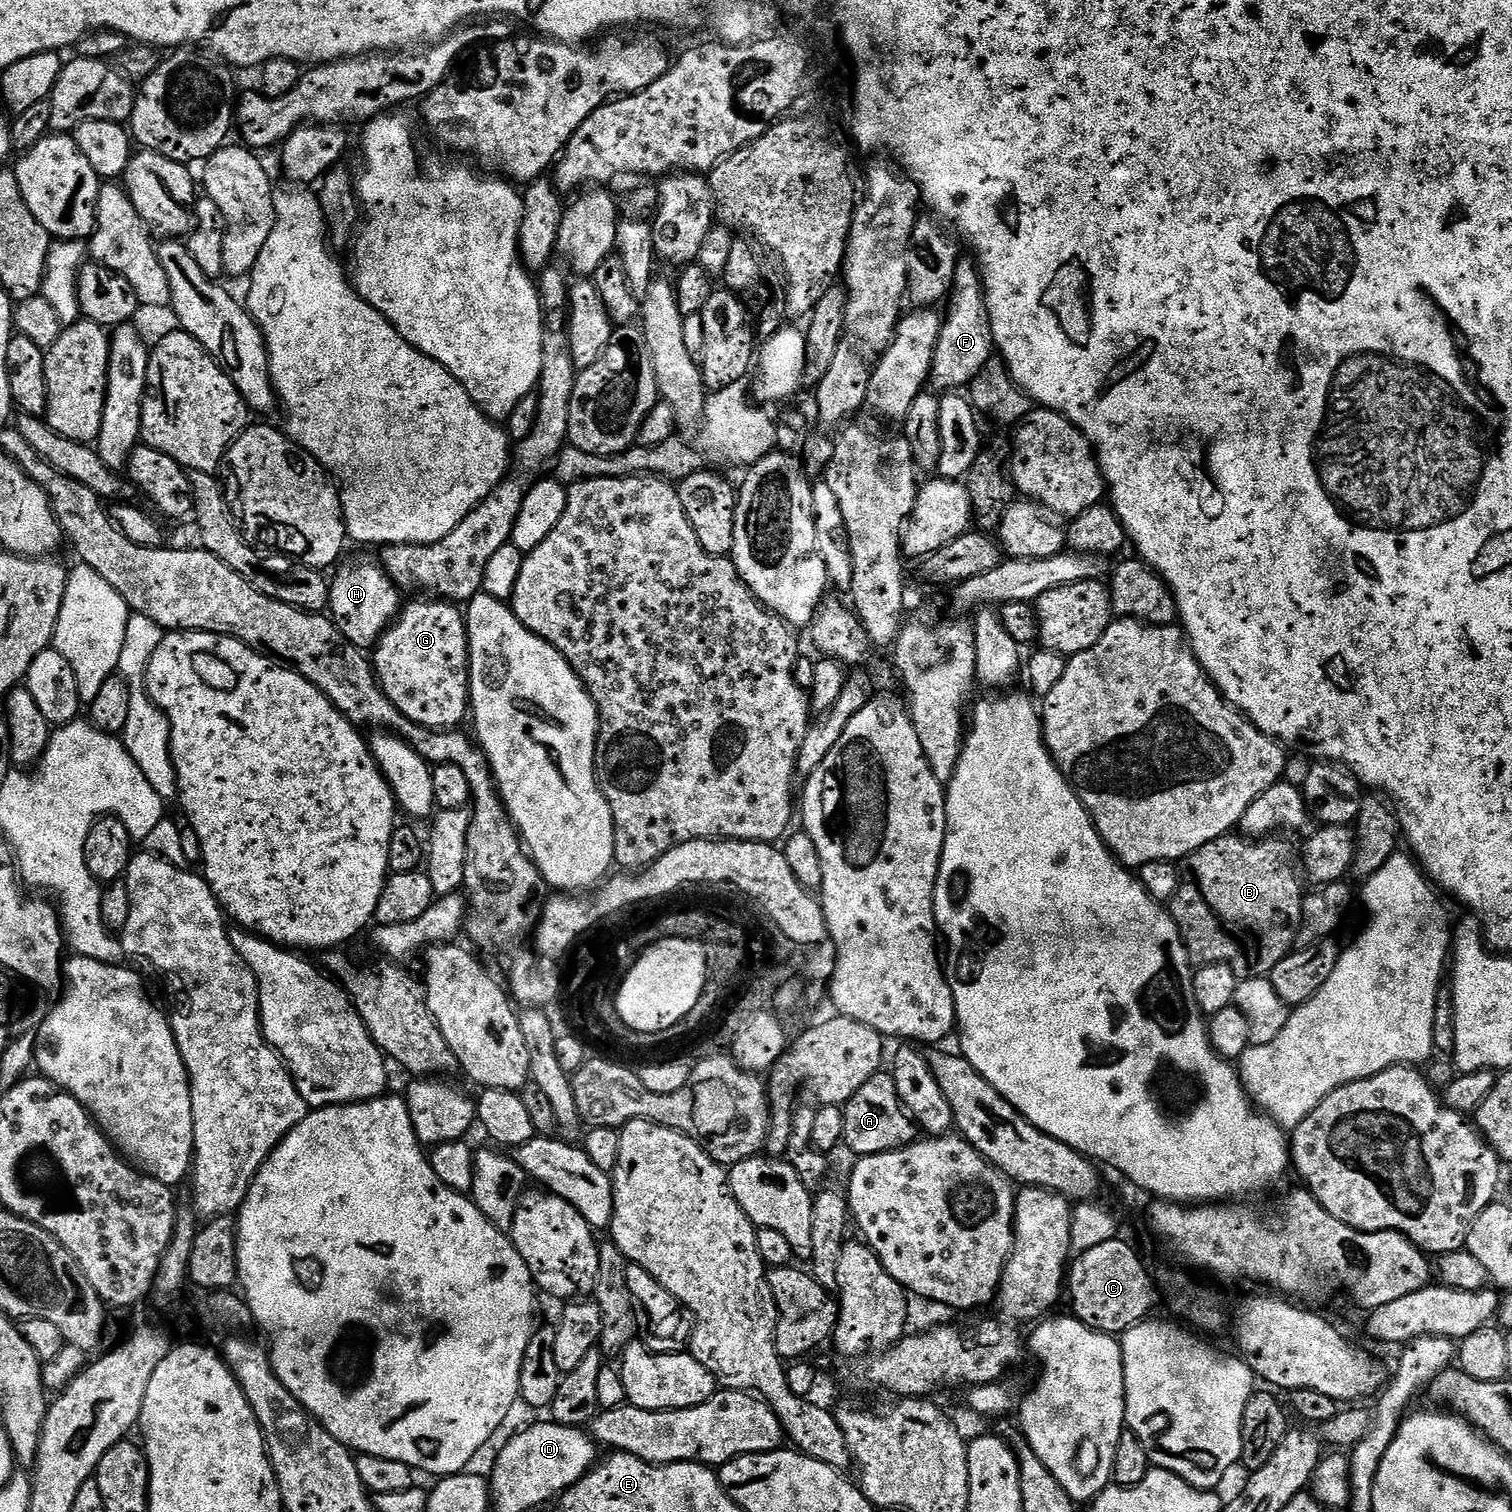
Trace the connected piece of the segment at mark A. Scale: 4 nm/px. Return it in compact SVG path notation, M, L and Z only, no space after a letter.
M881 1070L854 1094L843 1105L844 1109L844 1143L845 1149L853 1152L853 1157L859 1158L870 1154L886 1154L890 1150L905 1148L915 1144L918 1139L918 1125L912 1119L911 1112L904 1107L898 1094L898 1086L887 1071Z

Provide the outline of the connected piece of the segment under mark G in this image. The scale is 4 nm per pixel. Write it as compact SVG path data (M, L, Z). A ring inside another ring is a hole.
M439 598L413 600L413 604L403 605L400 615L376 644L376 679L410 722L437 730L459 729L470 712L465 613L461 609L459 612L455 603Z

